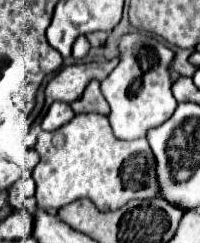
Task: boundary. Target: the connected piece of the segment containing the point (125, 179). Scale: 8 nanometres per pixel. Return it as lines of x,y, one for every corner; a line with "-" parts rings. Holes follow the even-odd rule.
102,114
74,116
72,122
56,132
40,132
36,150
40,162
32,178
36,180
36,200
40,208
60,210
78,198
88,198
98,210
110,212
122,208
130,200
162,198
156,170
128,170
132,166
154,166
150,144
144,138
130,142
114,138
110,122
-
54,134
62,134
62,142
54,142

